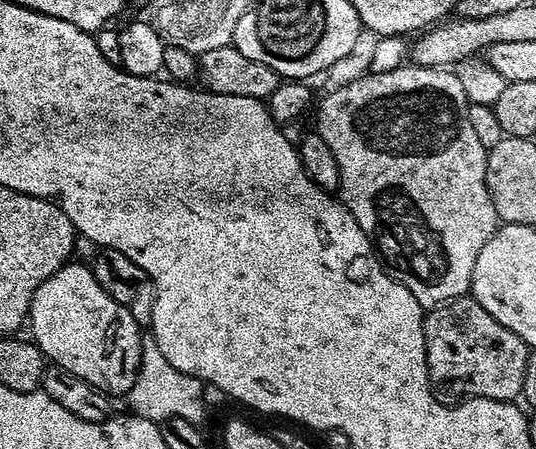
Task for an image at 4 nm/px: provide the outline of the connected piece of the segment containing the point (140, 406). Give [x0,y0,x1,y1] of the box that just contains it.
[126,332,208,424]

